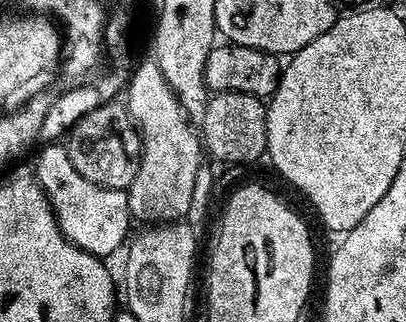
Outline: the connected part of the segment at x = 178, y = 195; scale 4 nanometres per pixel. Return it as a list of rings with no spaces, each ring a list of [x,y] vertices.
[[[153,59],[143,61],[134,66],[129,82],[125,88],[125,104],[129,114],[133,117],[141,133],[141,161],[140,169],[135,179],[126,190],[130,216],[145,225],[164,224],[175,220],[182,220],[190,210],[191,196],[195,187],[195,176],[203,167],[203,143],[194,129],[191,121],[185,115],[176,95],[170,89],[161,69]]]

